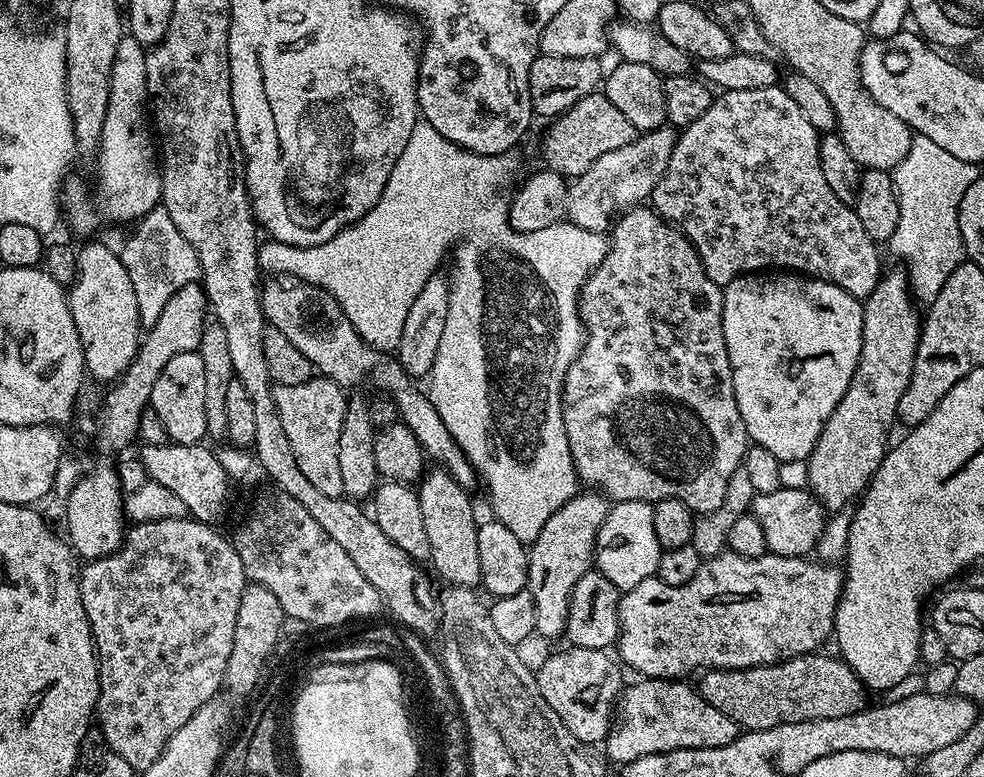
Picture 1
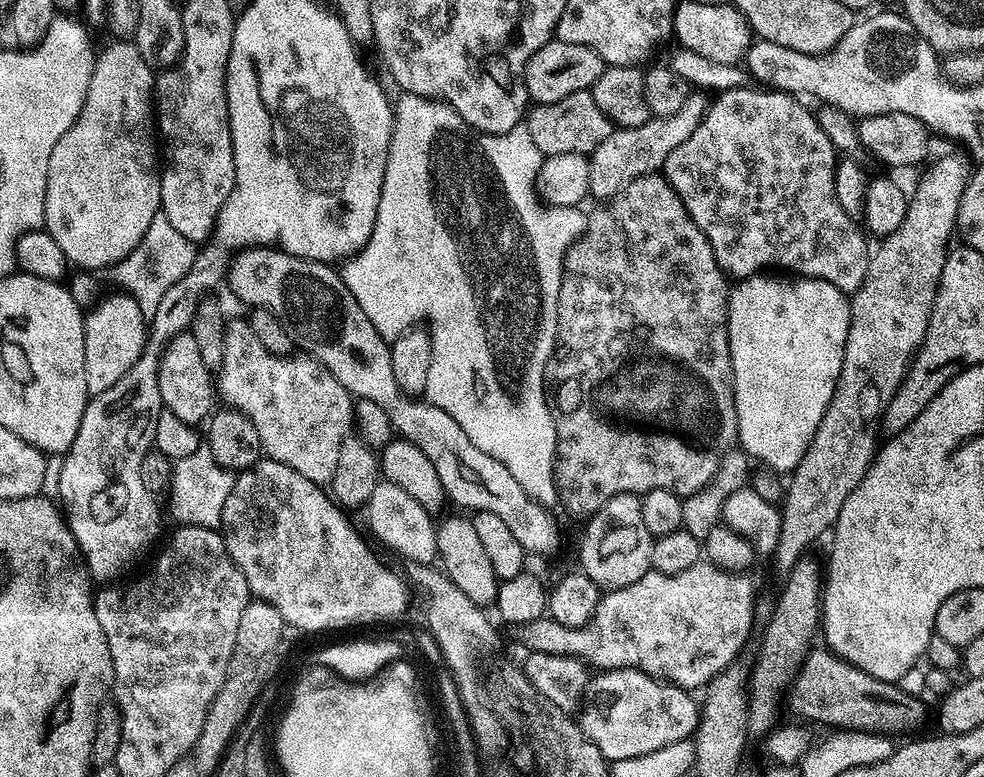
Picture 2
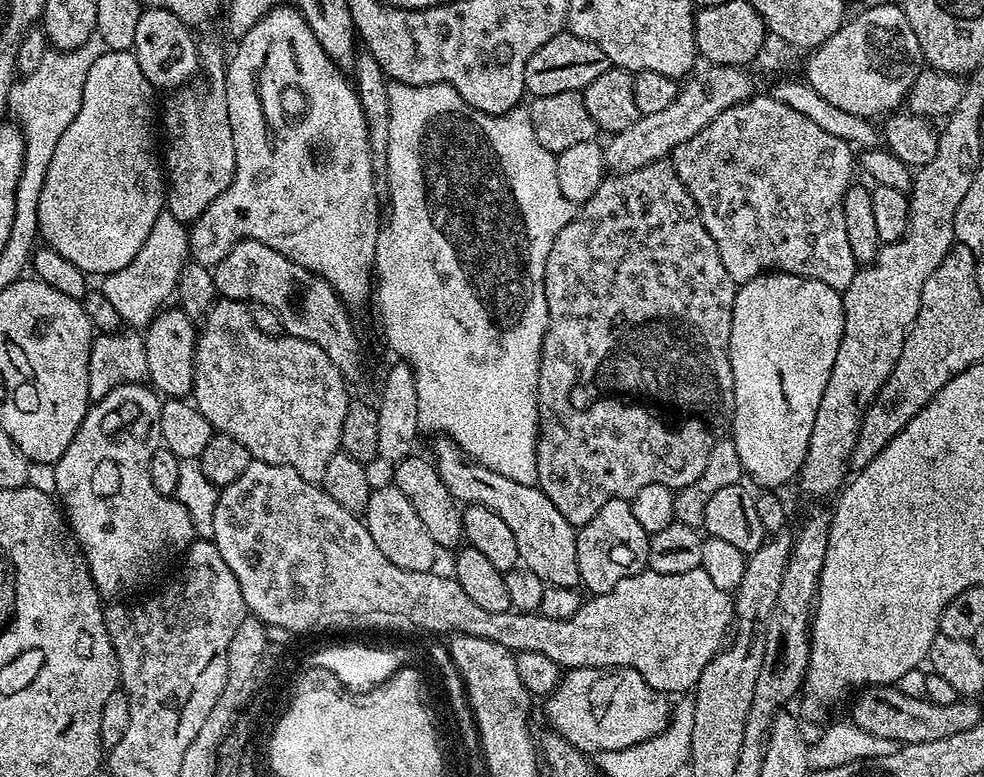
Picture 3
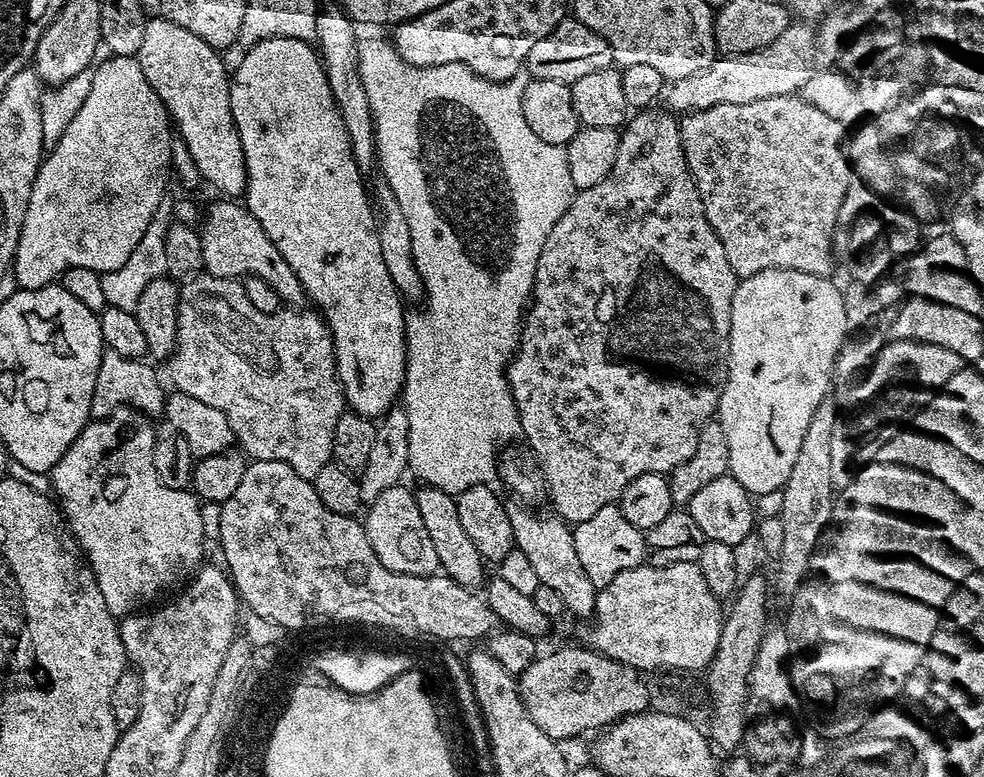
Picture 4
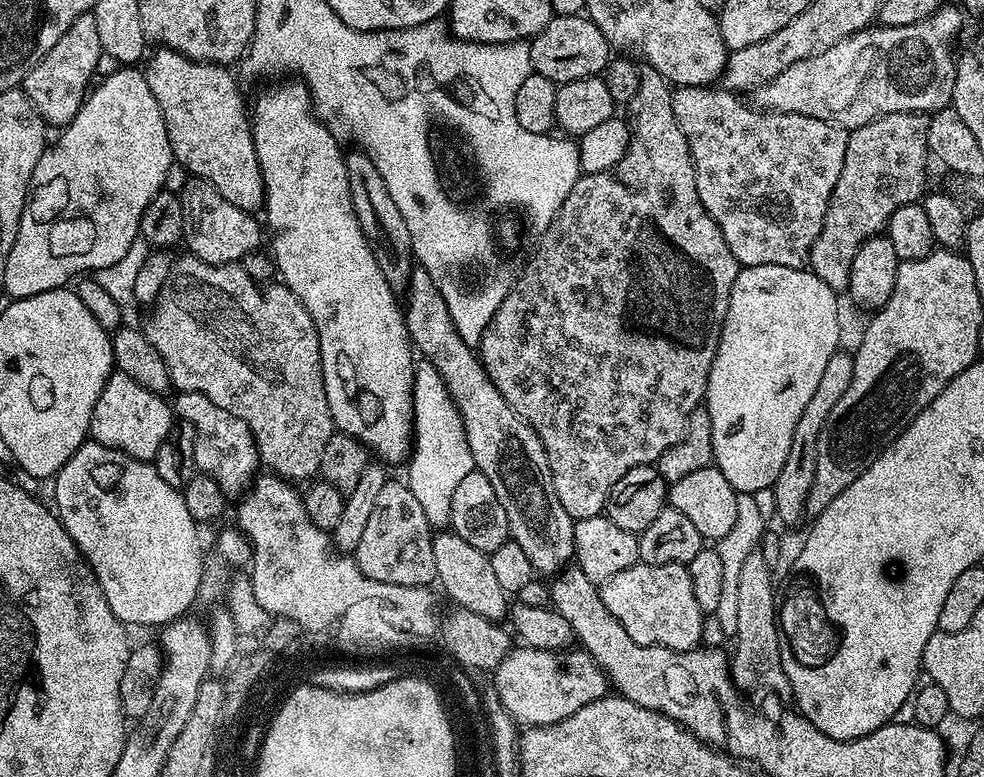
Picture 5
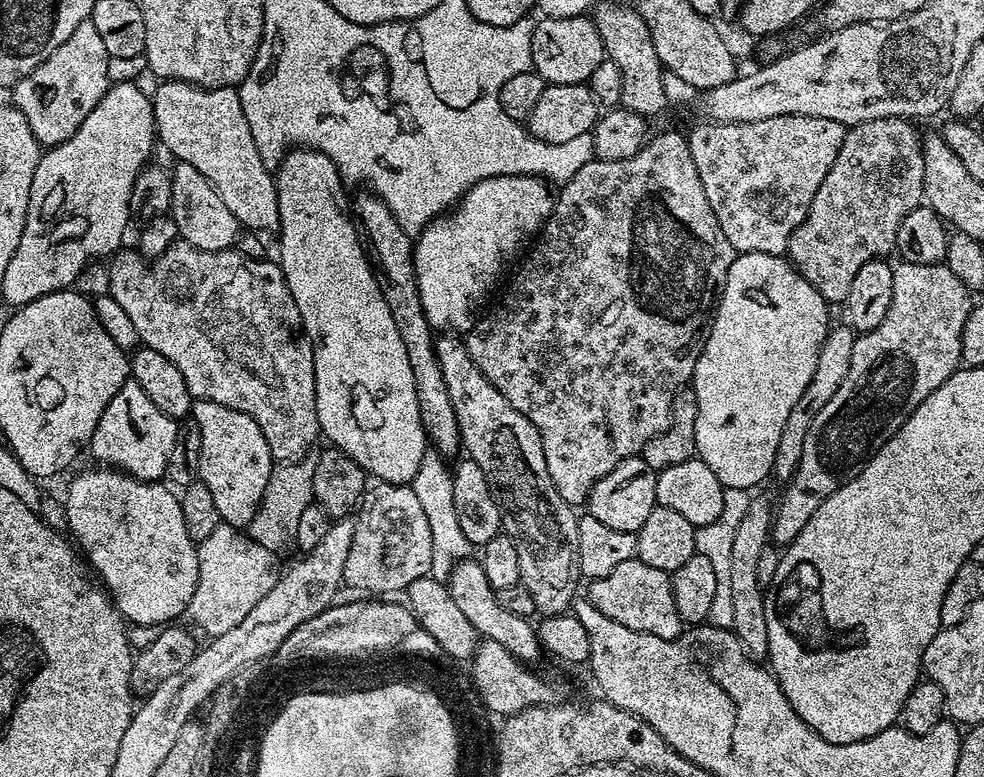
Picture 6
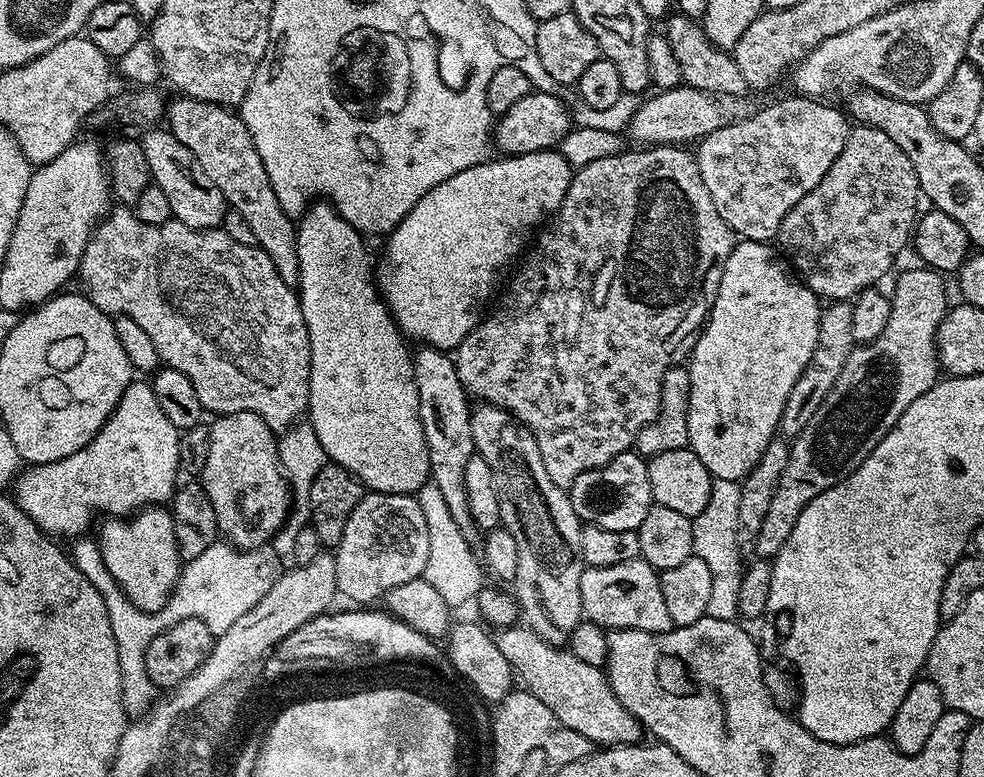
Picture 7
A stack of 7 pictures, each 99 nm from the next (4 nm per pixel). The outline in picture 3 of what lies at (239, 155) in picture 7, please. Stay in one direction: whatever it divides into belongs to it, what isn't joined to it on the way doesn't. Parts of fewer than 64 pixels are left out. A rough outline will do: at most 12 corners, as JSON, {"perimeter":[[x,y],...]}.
{"perimeter":[[170,10],[141,11],[132,51],[153,89],[200,72],[193,29]]}

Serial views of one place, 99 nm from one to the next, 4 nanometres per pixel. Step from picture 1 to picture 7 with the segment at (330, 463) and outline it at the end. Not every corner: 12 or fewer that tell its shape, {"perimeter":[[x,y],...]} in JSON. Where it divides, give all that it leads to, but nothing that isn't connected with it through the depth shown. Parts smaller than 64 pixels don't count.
{"perimeter":[[93,227],[78,280],[205,413],[307,413],[293,285],[223,227]]}

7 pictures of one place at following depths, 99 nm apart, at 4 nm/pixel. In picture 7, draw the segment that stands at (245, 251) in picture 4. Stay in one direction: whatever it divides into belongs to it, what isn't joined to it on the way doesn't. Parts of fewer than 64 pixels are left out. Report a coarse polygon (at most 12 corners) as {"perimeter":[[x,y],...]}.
{"perimeter":[[167,130],[142,136],[174,219],[214,228],[224,196]]}

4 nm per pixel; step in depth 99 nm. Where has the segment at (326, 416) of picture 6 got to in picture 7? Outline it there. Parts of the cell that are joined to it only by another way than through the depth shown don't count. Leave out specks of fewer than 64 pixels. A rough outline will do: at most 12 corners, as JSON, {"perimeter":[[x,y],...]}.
{"perimeter":[[299,217],[306,416],[368,492],[430,480],[409,345],[364,240]]}

